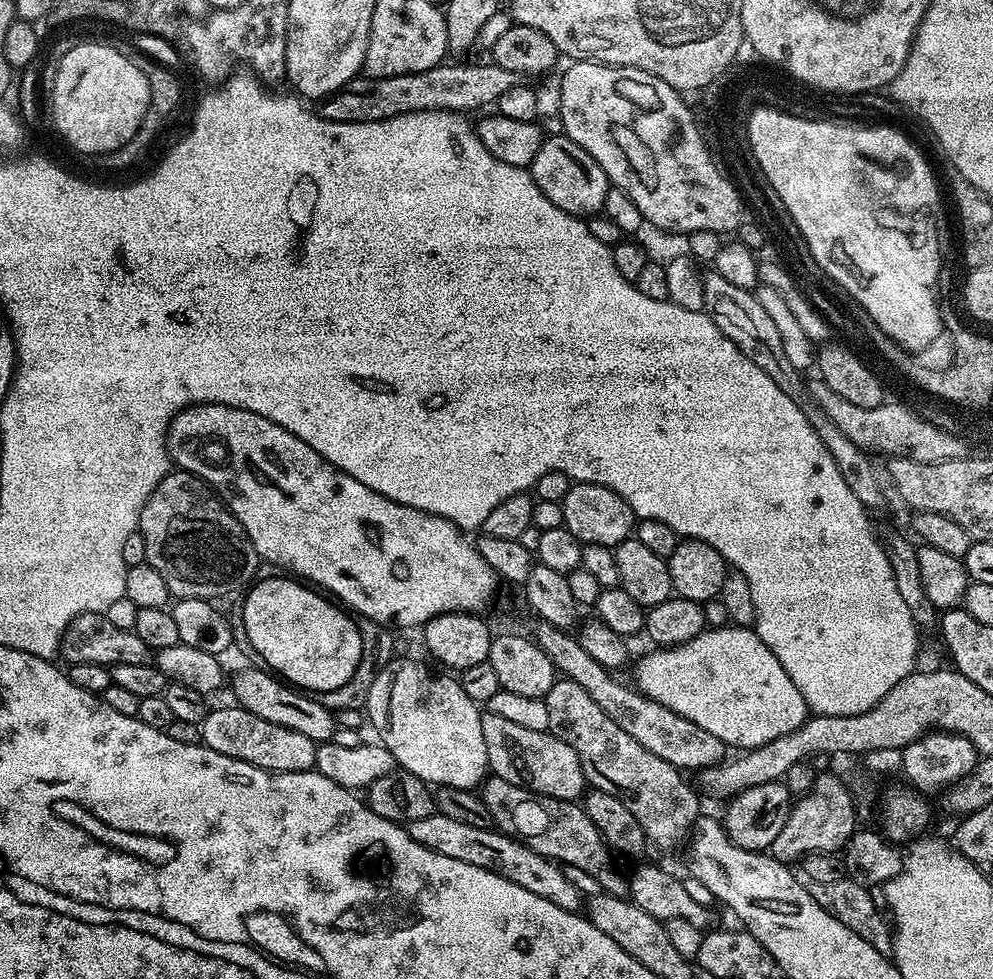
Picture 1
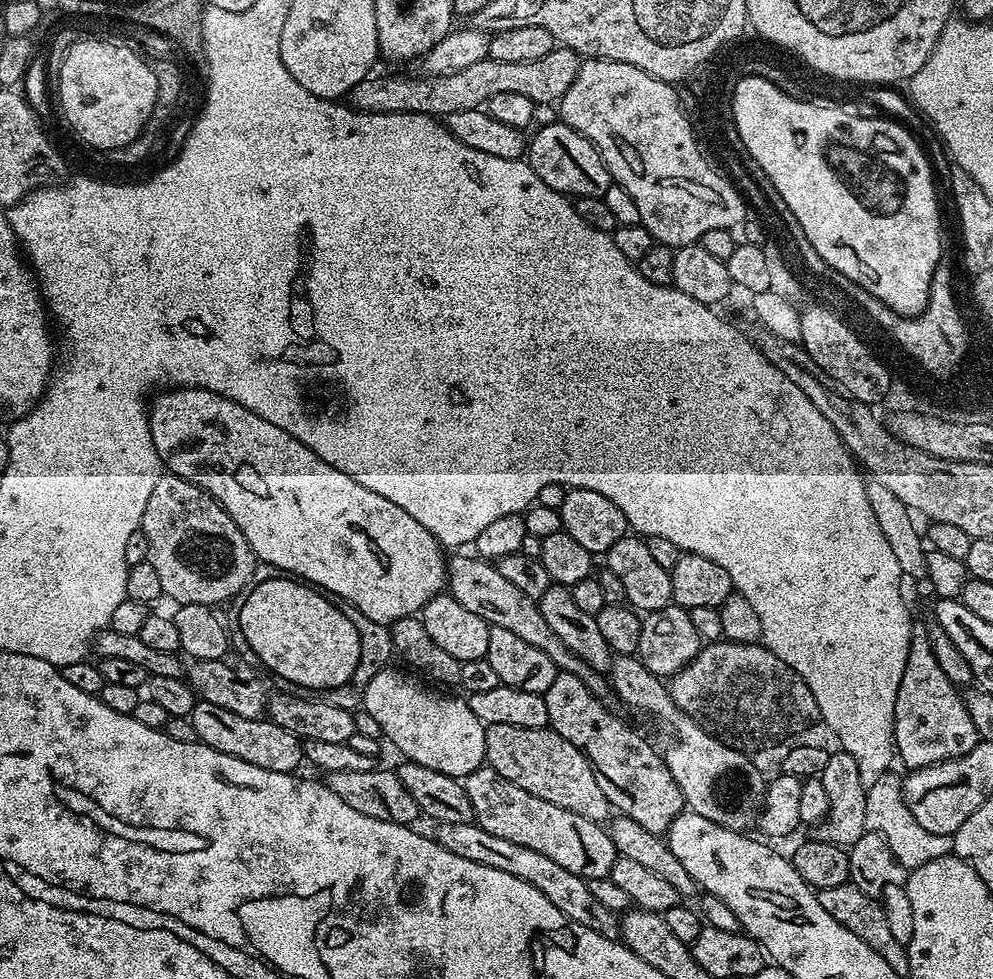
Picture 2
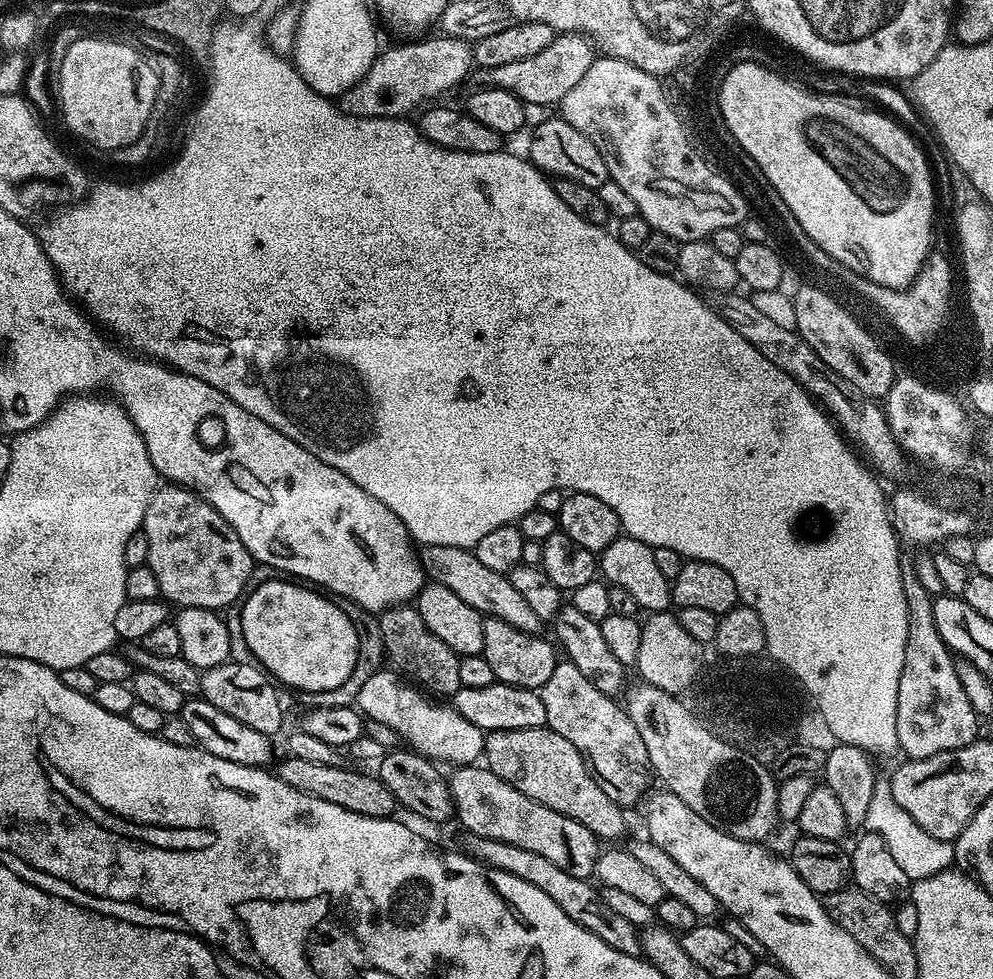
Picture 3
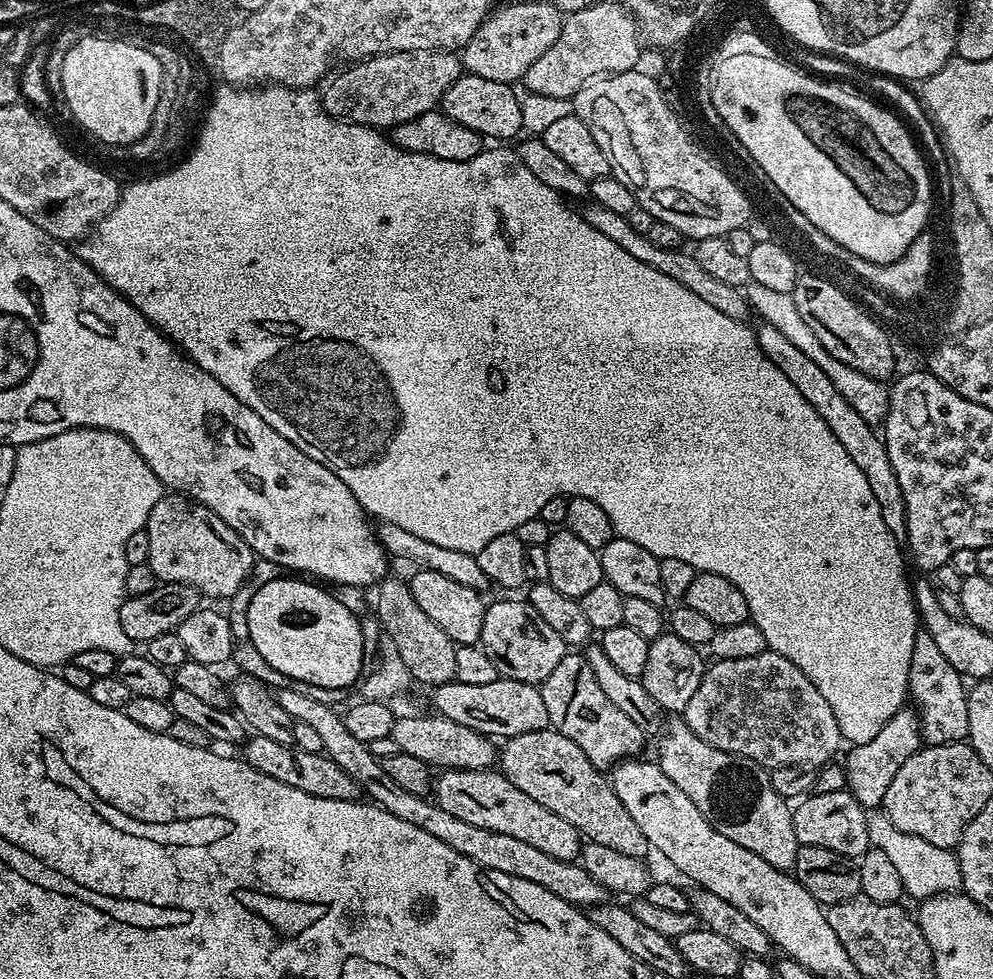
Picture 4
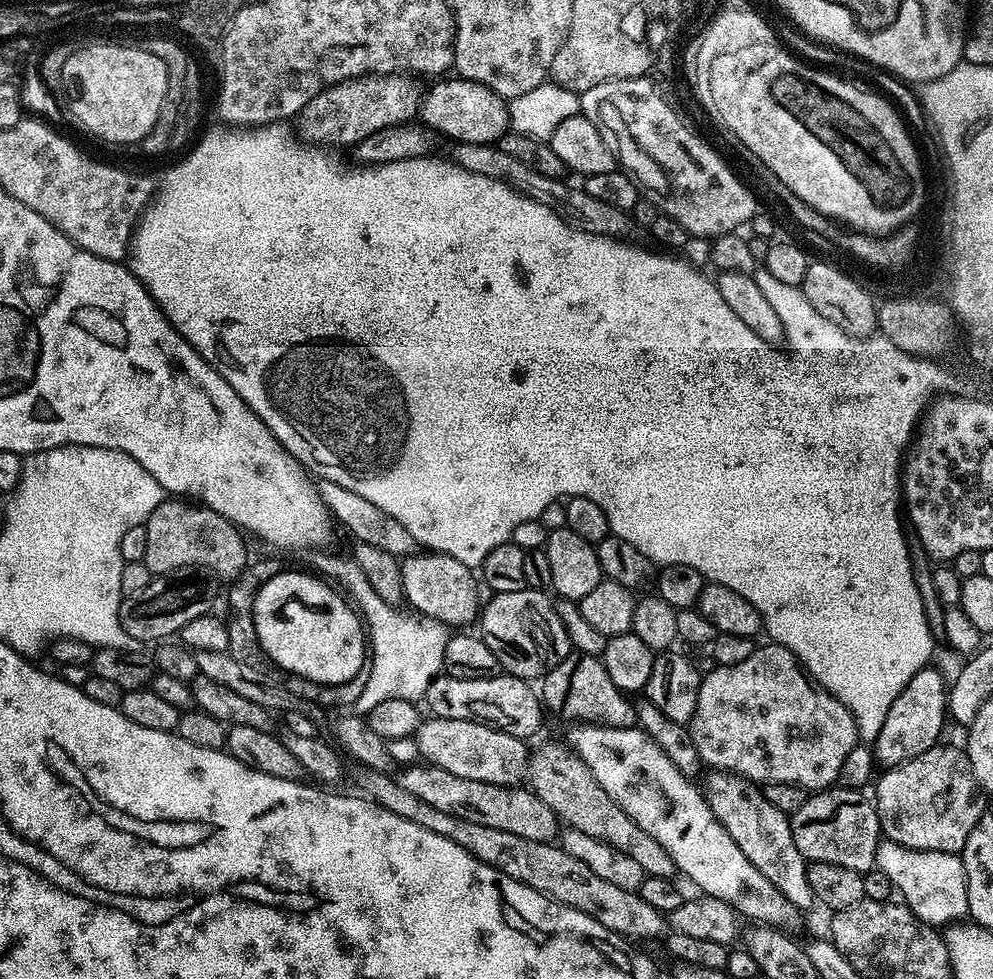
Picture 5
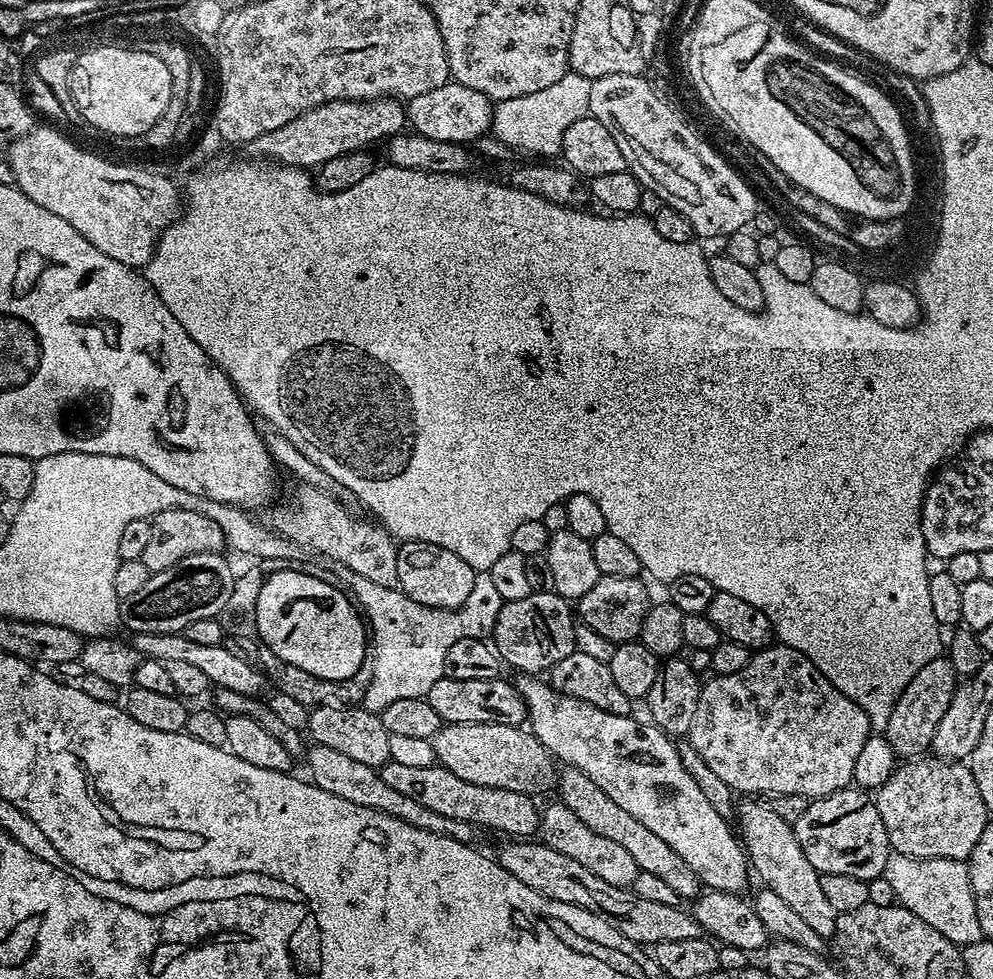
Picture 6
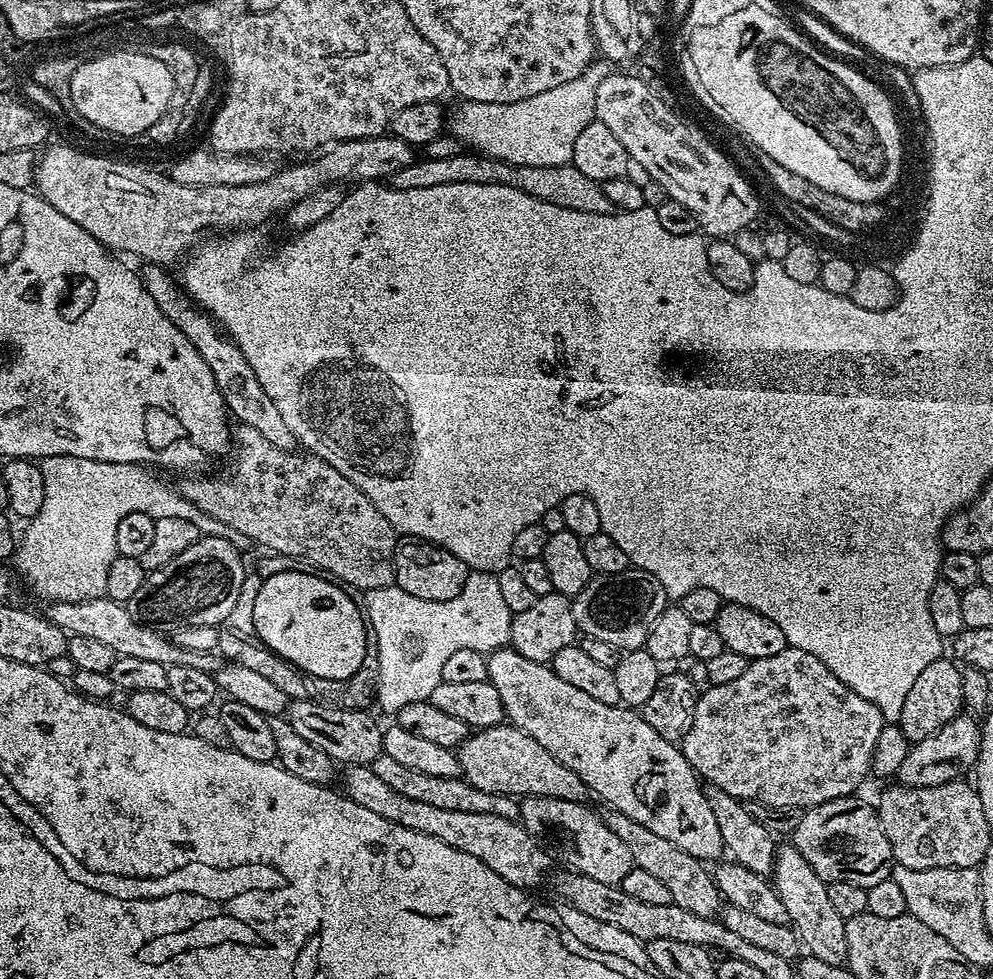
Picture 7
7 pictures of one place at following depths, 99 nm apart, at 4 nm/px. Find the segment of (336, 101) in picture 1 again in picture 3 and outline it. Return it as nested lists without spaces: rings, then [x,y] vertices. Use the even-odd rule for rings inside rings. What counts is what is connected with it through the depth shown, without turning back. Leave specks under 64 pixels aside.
[[[565,32],[553,35],[550,46],[546,46],[546,50],[538,50],[538,54],[530,54],[530,58],[487,69],[487,83],[494,88],[510,90],[525,104],[556,106],[562,98],[566,98],[566,94],[570,94],[570,90],[574,90],[574,86],[578,86],[578,82],[582,82],[586,70],[590,70],[596,59],[597,49],[588,36],[579,32]]]

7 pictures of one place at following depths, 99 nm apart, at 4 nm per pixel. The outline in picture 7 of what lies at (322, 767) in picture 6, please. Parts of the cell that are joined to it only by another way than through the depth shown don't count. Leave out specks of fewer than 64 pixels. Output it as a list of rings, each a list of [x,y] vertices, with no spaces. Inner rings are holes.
[[[362,765],[350,768],[344,780],[343,791],[348,799],[358,802],[358,806],[366,806],[374,814],[386,818],[386,822],[394,822],[398,826],[406,826],[406,830],[418,830],[418,834],[430,834],[446,846],[454,846],[454,850],[462,850],[478,862],[490,866],[498,878],[506,878],[515,888],[532,890],[553,871],[552,860],[544,853],[544,848],[537,837],[532,836],[523,824],[502,818],[498,814],[465,814],[463,810],[438,810],[438,806],[429,806],[427,802],[418,802],[415,798],[406,798],[406,794],[398,794],[387,782],[382,782],[374,770]]]

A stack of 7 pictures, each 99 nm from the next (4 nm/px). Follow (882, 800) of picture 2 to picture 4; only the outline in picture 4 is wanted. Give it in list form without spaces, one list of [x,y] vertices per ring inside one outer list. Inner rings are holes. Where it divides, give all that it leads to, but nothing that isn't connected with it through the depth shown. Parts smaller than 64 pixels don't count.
[[[868,816],[868,840],[871,847],[882,850],[897,867],[904,891],[909,897],[912,895],[916,900],[928,899],[943,892],[957,891],[961,887],[960,860],[953,849],[933,846],[924,838],[898,830],[898,826],[894,826],[894,822],[890,822],[888,816]]]

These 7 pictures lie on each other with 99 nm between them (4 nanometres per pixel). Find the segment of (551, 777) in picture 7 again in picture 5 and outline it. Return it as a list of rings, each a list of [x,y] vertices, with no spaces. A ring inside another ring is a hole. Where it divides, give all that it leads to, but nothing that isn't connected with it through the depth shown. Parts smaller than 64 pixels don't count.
[[[432,716],[419,724],[414,739],[425,765],[450,770],[450,774],[458,774],[458,778],[516,786],[525,779],[528,770],[530,752],[527,747],[524,749],[525,741],[519,736],[499,732],[488,724]]]

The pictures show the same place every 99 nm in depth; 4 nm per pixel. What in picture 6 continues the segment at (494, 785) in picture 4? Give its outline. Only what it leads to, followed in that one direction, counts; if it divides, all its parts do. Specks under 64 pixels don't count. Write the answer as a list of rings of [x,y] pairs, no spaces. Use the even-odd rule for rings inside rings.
[[[389,762],[379,769],[379,773],[386,786],[398,790],[398,794],[406,794],[406,798],[414,798],[414,802],[422,802],[426,810],[445,816],[447,820],[464,826],[477,824],[480,828],[493,828],[496,832],[505,832],[503,835],[508,838],[532,838],[540,831],[541,809],[536,808],[537,801],[533,797],[521,792],[478,786],[436,764],[401,766],[398,762]]]

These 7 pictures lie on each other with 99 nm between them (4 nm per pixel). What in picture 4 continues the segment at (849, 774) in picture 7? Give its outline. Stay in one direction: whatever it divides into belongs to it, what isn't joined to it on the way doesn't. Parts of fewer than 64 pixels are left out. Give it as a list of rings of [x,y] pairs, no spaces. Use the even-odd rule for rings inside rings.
[[[771,650],[754,658],[709,663],[682,719],[710,746],[752,759],[767,770],[791,764],[823,766],[842,745],[830,702],[790,658]]]

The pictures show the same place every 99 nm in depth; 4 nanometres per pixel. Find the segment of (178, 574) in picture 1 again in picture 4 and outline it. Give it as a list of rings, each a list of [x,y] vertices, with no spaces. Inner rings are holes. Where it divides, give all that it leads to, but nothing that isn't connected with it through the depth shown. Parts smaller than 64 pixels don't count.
[[[180,494],[161,495],[150,510],[146,531],[150,538],[147,564],[150,570],[154,570],[157,581],[194,586],[204,598],[231,598],[242,586],[254,563],[252,548],[233,528],[226,526],[214,510]]]

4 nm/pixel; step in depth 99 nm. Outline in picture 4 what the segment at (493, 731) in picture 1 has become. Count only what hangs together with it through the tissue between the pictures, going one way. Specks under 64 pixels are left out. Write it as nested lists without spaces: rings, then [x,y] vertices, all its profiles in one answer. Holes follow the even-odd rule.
[[[545,730],[510,736],[503,744],[498,752],[499,771],[507,780],[514,782],[522,794],[530,794],[530,798],[546,806],[546,810],[554,810],[558,818],[566,818],[566,822],[580,831],[587,843],[607,846],[622,854],[647,857],[647,852],[650,852],[648,839],[622,806],[609,777],[595,768],[590,758],[586,758],[570,738],[555,730]]]

